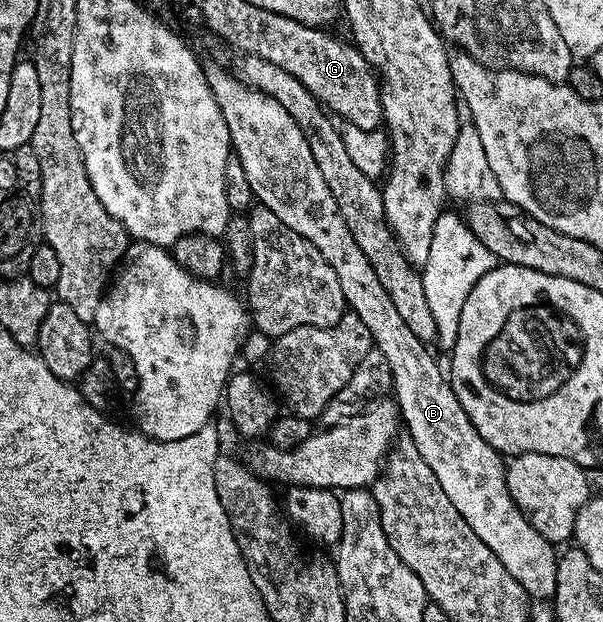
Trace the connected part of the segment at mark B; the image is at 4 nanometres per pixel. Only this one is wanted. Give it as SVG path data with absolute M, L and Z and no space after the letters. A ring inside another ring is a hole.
M207 66L205 73L207 83L217 100L217 108L225 116L225 124L229 128L231 137L231 148L233 153L241 160L241 168L245 168L245 176L249 180L249 188L253 188L258 205L269 208L273 215L287 225L288 228L300 233L321 252L322 256L329 262L334 272L337 272L340 292L344 303L360 318L365 324L365 328L371 334L374 345L389 360L391 368L391 385L393 387L393 401L399 407L399 416L404 427L409 429L409 436L421 452L421 460L433 468L437 476L437 484L441 484L441 489L445 491L445 496L449 496L449 501L453 503L453 508L465 516L465 524L481 536L483 543L489 547L489 552L505 564L505 572L525 588L525 592L532 599L555 597L555 577L557 576L557 550L552 543L545 540L533 528L533 524L527 518L526 514L520 510L519 505L515 503L515 497L509 492L507 487L507 466L505 465L504 455L498 450L494 450L491 445L473 428L465 408L461 408L461 400L453 392L448 375L441 367L435 363L434 358L427 352L428 343L417 340L413 332L409 332L409 327L405 325L405 320L401 320L401 315L397 312L393 300L389 300L389 292L381 288L381 280L377 280L377 272L373 272L373 264L365 260L365 252L357 248L357 240L353 240L353 232L349 232L349 224L341 220L341 212L337 208L337 200L333 200L333 192L329 192L329 184L321 177L321 168L317 168L317 160L313 160L313 152L309 148L309 140L305 140L305 132L281 108L281 104L271 95L261 92L257 88L248 86L242 78L234 73L228 72L221 66Z

